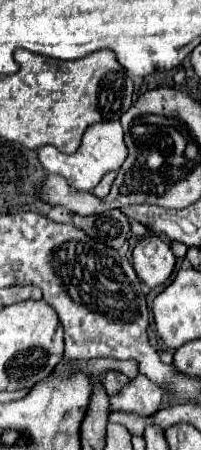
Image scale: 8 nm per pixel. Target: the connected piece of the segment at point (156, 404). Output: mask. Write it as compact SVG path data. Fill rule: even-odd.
M138 374L122 388L120 394L110 398L110 404L112 404L112 410L152 416L160 408L164 396L168 396L168 392L162 386L152 384L144 374Z

